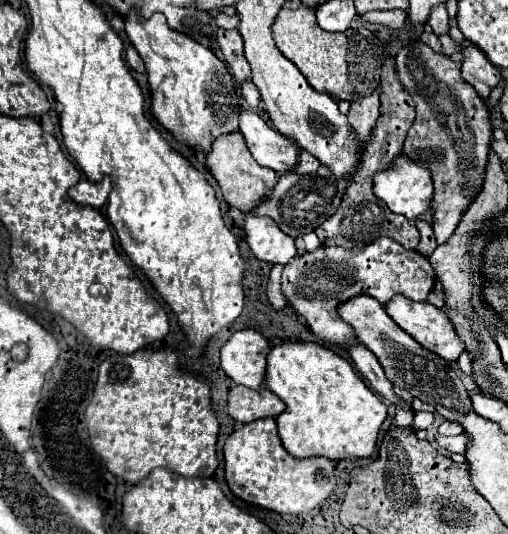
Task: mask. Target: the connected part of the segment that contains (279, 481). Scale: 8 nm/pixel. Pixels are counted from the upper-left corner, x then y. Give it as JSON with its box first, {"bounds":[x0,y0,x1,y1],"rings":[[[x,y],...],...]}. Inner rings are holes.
{"bounds":[223,418,335,514],"rings":[[[261,418],[257,422],[237,428],[223,447],[225,480],[229,490],[243,502],[255,504],[279,514],[303,514],[317,508],[329,498],[335,488],[335,464],[331,460],[293,460],[277,436],[277,424],[273,418]]]}

